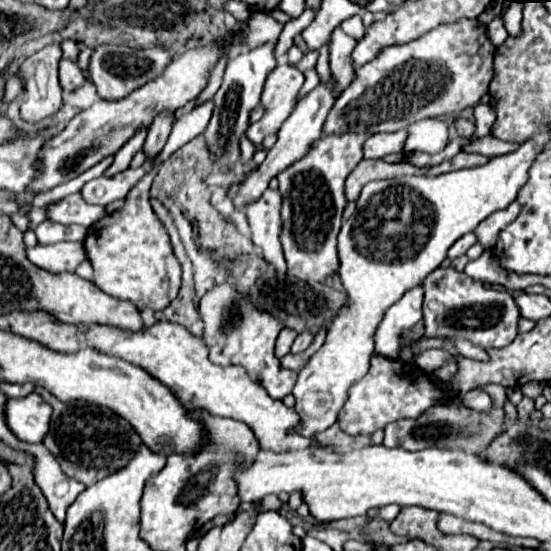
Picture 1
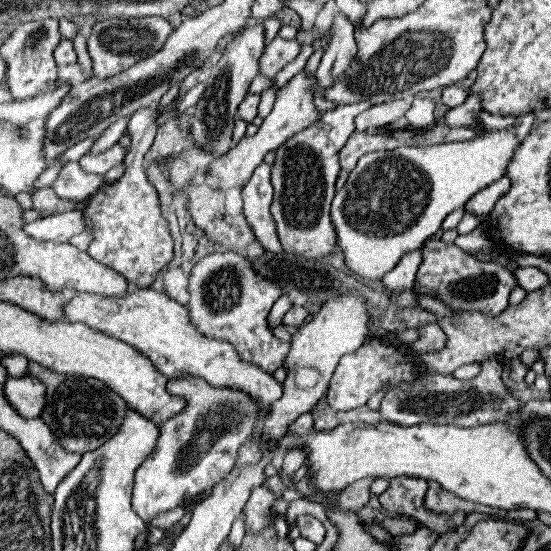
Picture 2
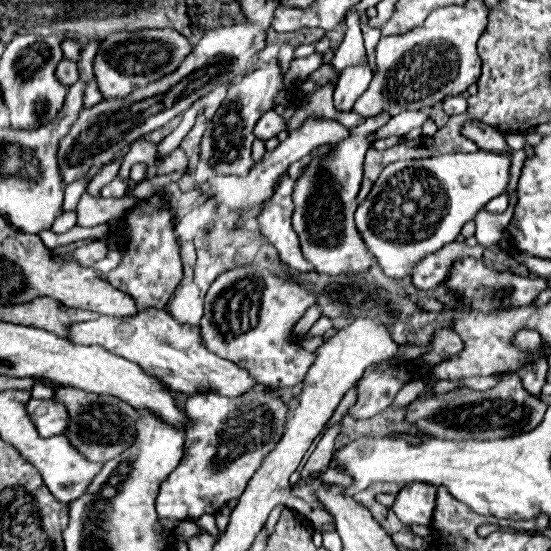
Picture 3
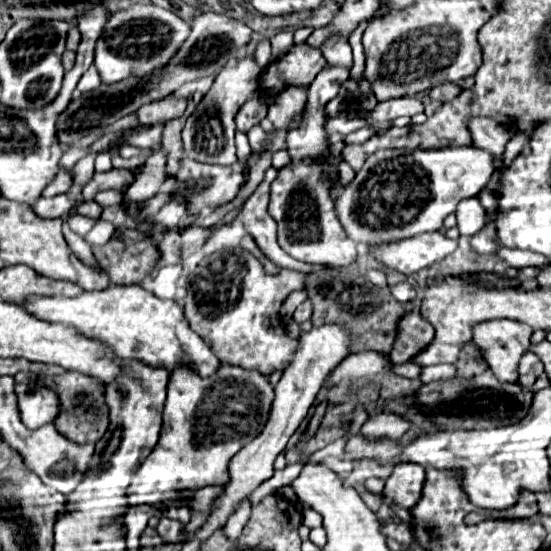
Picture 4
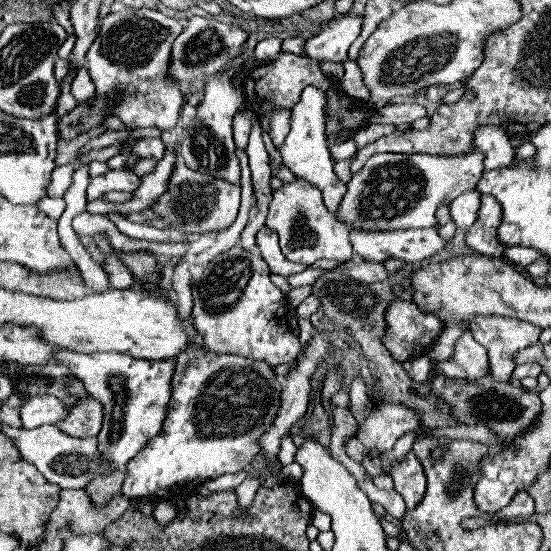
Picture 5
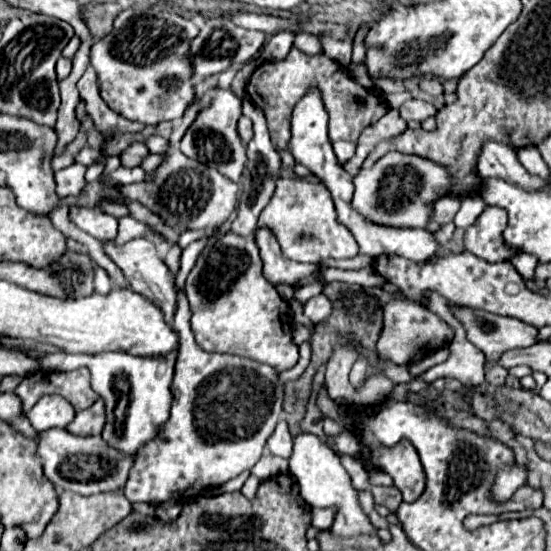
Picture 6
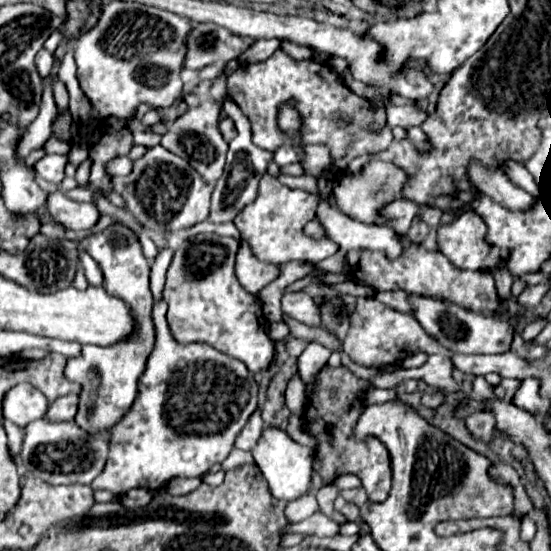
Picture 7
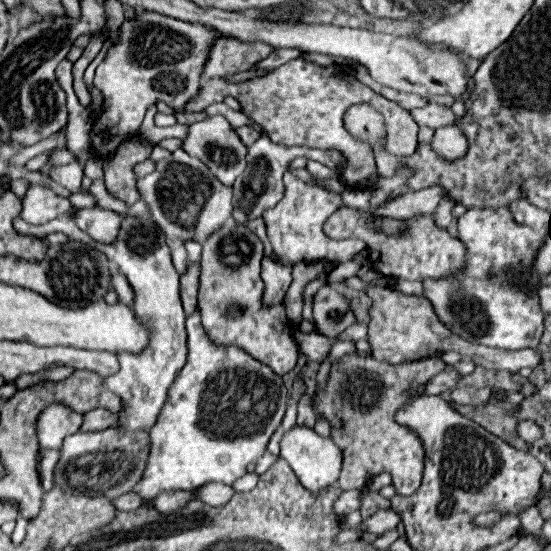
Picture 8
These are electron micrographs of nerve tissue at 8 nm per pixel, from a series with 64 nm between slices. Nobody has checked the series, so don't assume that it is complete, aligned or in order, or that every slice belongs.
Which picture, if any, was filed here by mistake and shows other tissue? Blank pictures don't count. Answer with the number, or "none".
none

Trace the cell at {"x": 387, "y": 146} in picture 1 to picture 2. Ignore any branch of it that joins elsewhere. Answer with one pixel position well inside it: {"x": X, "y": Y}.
{"x": 381, "y": 116}

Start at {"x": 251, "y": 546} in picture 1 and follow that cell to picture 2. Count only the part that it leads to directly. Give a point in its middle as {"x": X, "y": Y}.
{"x": 260, "y": 510}

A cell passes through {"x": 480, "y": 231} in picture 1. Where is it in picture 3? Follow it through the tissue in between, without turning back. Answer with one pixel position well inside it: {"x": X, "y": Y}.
{"x": 499, "y": 205}

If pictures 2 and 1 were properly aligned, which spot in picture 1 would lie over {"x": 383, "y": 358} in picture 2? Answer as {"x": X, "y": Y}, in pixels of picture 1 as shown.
{"x": 391, "y": 385}

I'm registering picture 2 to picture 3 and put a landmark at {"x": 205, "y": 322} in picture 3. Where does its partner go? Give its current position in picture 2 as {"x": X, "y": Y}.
{"x": 189, "y": 300}

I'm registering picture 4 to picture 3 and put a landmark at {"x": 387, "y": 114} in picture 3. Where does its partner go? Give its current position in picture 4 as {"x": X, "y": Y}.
{"x": 372, "y": 101}

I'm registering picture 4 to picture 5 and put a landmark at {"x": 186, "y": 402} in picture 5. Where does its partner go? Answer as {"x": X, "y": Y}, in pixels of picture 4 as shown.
{"x": 185, "y": 407}

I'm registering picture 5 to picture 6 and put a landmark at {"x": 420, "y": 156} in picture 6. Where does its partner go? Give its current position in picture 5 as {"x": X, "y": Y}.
{"x": 416, "y": 157}

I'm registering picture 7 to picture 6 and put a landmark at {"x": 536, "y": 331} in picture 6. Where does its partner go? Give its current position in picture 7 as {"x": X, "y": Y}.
{"x": 510, "y": 338}

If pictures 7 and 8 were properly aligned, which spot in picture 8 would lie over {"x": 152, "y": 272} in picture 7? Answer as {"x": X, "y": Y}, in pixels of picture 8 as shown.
{"x": 181, "y": 277}

